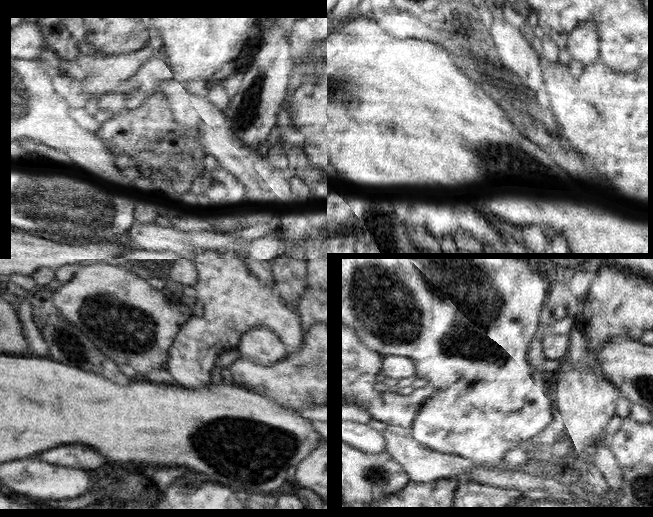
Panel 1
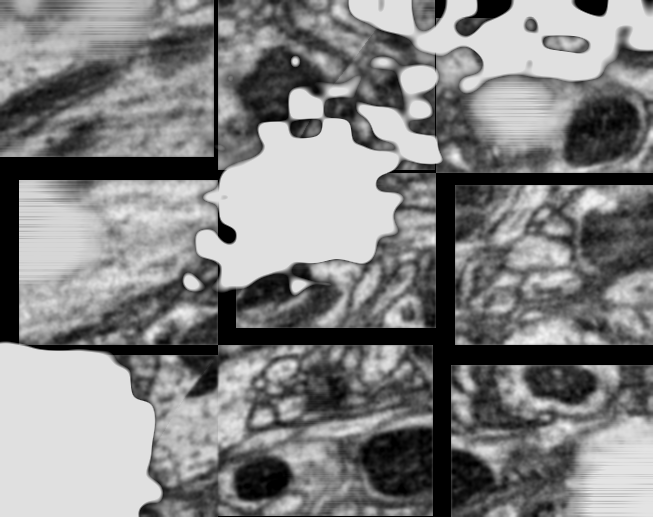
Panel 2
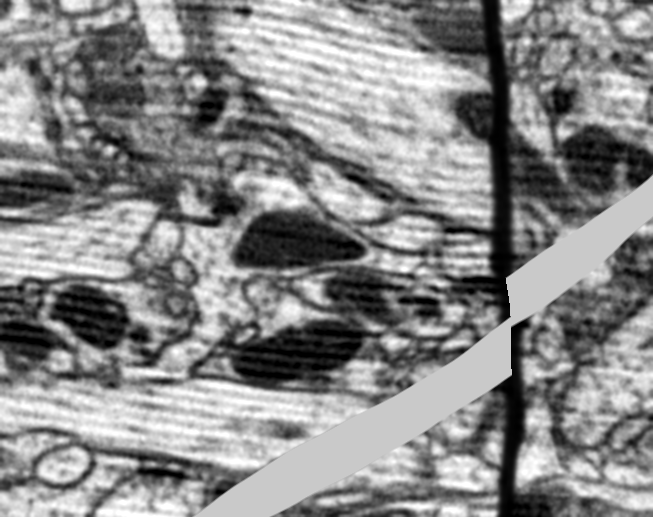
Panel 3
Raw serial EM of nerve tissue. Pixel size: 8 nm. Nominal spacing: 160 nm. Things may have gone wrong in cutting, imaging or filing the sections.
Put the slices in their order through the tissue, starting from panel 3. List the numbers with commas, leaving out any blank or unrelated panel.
3, 1, 2

